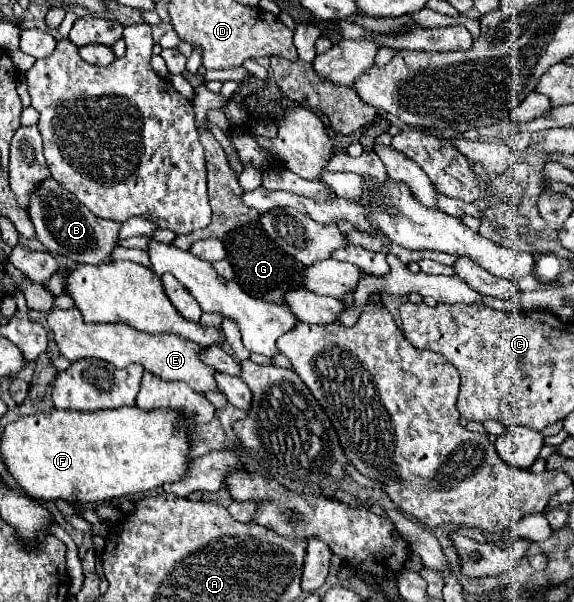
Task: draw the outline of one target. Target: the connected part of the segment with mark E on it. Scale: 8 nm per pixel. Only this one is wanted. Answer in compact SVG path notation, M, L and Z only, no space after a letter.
M78 309L50 311L48 325L54 331L54 339L58 343L60 355L64 355L70 361L78 361L84 357L96 357L96 359L108 361L120 369L130 363L138 363L146 371L150 371L152 375L156 375L164 381L188 383L190 389L200 395L204 395L206 391L220 391L214 381L216 369L202 363L202 359L200 359L200 353L204 351L204 347L200 347L192 341L186 341L178 335L172 335L172 333L170 335L168 333L150 335L150 333L138 331L124 323L84 323Z

